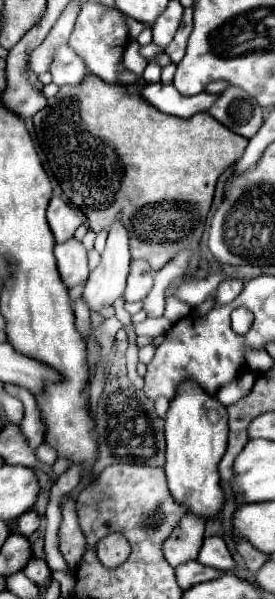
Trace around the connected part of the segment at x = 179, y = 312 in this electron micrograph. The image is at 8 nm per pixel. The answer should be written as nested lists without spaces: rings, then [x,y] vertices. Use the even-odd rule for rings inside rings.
[[[166,298],[166,312],[164,312],[166,318],[170,318],[172,322],[178,322],[180,318],[186,318],[188,316],[188,304],[178,300],[178,298]]]

